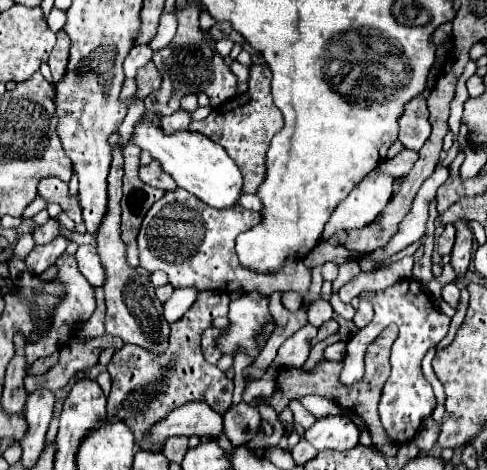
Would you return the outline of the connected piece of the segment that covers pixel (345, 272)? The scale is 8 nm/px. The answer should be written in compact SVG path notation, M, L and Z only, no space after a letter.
M350 261L339 266L339 274L336 280L332 283L333 287L341 287L350 281L350 277L357 276L361 272L357 262Z

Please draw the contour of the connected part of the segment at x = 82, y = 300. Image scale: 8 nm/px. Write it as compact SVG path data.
M60 256L60 260L56 262L58 266L58 280L64 284L66 288L66 294L60 298L60 304L56 306L56 312L52 316L52 324L50 328L46 330L46 334L36 342L26 342L26 363L31 365L32 362L36 362L38 358L46 358L50 354L54 354L56 350L60 350L62 344L66 344L72 336L72 330L76 328L76 320L80 318L90 318L94 308L96 308L96 298L94 298L94 288L88 284L88 280L80 274L78 266L76 266L76 258L72 256Z

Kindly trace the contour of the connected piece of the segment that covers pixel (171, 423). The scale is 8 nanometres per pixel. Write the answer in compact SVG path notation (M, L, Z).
M192 402L176 408L176 412L168 414L168 420L164 424L156 424L152 432L148 432L148 440L160 440L160 438L170 438L170 436L206 436L216 440L224 432L222 416L212 412L208 404Z

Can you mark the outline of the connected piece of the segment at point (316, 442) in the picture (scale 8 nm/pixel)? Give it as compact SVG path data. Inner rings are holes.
M328 416L316 420L316 424L306 430L306 440L316 450L350 450L358 444L360 430L348 416Z

